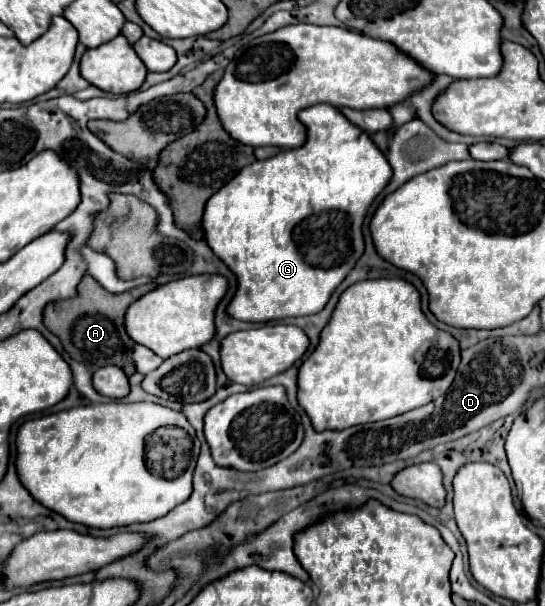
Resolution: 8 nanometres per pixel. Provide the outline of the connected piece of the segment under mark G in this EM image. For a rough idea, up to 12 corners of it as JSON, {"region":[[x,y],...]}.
{"region":[[330,104],[206,202],[236,320],[318,314],[392,170]]}

